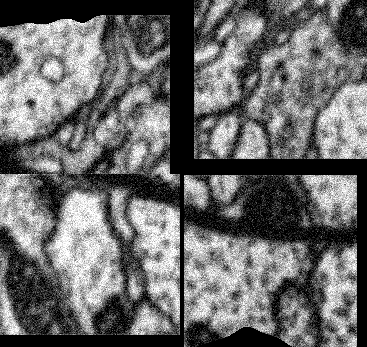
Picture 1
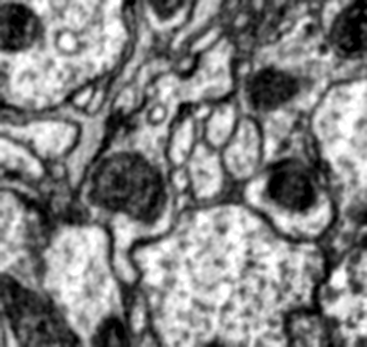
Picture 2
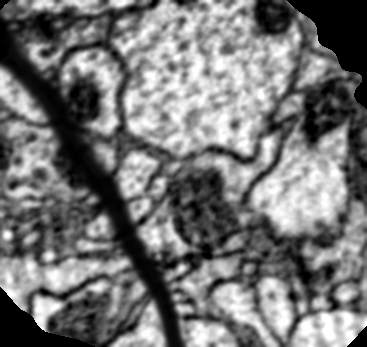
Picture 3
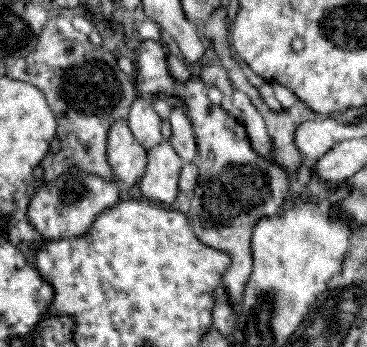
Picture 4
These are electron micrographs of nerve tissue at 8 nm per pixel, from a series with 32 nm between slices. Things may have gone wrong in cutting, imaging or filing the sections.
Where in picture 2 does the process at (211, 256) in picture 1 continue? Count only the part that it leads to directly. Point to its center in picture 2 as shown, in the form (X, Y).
(219, 289)

